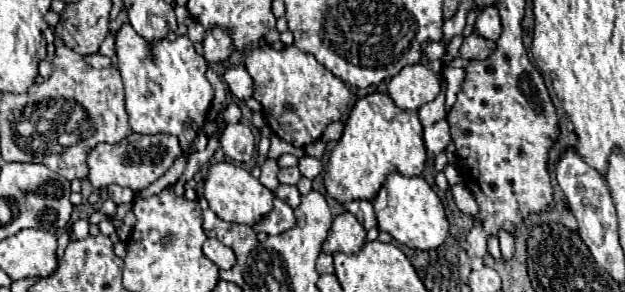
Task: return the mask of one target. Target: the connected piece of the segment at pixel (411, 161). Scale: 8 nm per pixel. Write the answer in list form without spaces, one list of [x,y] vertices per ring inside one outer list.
[[[372,93],[356,101],[342,137],[330,153],[324,183],[332,199],[346,203],[354,199],[374,201],[390,173],[418,177],[426,167],[426,147],[422,123],[416,111],[404,111],[394,105],[390,95]]]

